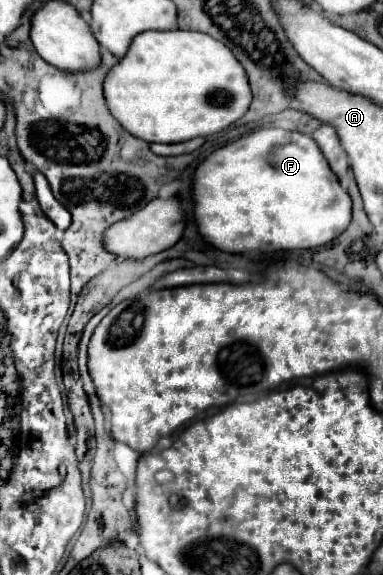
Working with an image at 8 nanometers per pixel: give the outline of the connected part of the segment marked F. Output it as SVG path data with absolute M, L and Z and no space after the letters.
M277 128L255 130L213 150L193 170L191 198L199 236L229 254L323 246L351 222L351 198L331 176L315 140Z

